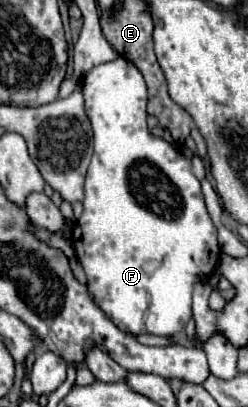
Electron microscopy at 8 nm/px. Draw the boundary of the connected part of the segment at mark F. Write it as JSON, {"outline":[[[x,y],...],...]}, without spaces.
{"outline":[[[117,58],[115,62],[107,62],[101,66],[95,66],[91,70],[91,74],[87,74],[83,78],[83,96],[85,96],[85,108],[87,108],[87,116],[93,128],[93,158],[85,176],[85,198],[83,198],[83,214],[81,218],[75,222],[73,226],[73,234],[71,234],[71,242],[75,246],[77,258],[83,264],[83,270],[87,272],[87,286],[89,292],[93,294],[93,300],[97,302],[97,306],[107,314],[107,318],[111,318],[111,322],[121,328],[123,332],[131,332],[131,334],[157,334],[157,336],[173,336],[177,332],[181,332],[185,328],[185,324],[191,320],[191,292],[193,286],[203,280],[207,274],[213,274],[217,268],[217,260],[221,254],[219,242],[217,242],[217,230],[207,214],[205,202],[203,202],[203,192],[201,192],[201,184],[199,180],[193,176],[191,172],[191,164],[189,160],[169,142],[165,142],[163,138],[155,138],[149,128],[147,128],[147,84],[143,82],[143,76],[139,74],[139,70],[127,62],[125,58]]]}

